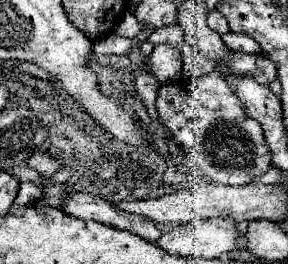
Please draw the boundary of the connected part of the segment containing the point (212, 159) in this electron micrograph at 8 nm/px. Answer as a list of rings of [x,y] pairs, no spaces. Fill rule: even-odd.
[[[217,68],[207,76],[159,86],[155,108],[161,122],[179,142],[185,158],[189,158],[191,166],[209,182],[243,186],[271,170],[271,152],[261,132],[261,124],[245,114],[241,100],[229,84],[229,76]]]

